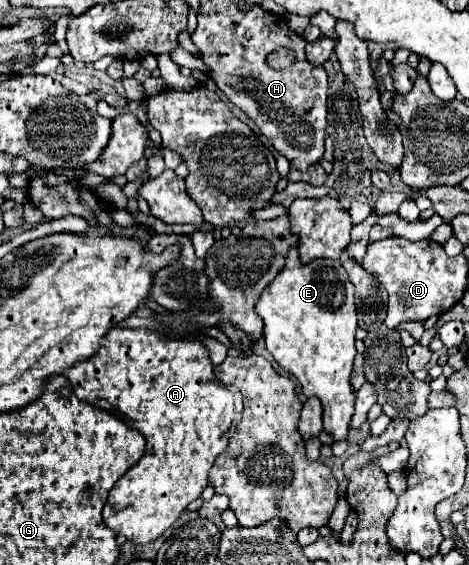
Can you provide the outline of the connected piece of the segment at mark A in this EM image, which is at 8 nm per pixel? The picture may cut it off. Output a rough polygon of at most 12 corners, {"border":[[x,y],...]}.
{"border":[[113,327],[69,367],[145,437],[103,509],[155,541],[241,419],[205,345]]}

